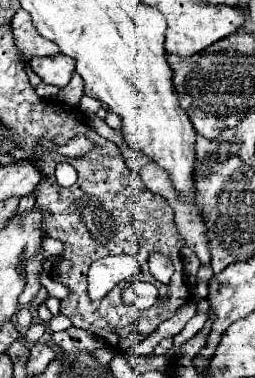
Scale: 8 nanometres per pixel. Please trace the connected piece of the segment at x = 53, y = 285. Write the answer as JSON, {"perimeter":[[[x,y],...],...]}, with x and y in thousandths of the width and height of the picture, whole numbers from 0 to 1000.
{"perimeter":[[[184,722],[161,728],[161,754],[192,770],[192,780],[208,780],[208,786],[224,786],[224,791],[247,791],[255,780],[271,780],[271,765],[255,765],[239,749],[208,743]]]}

